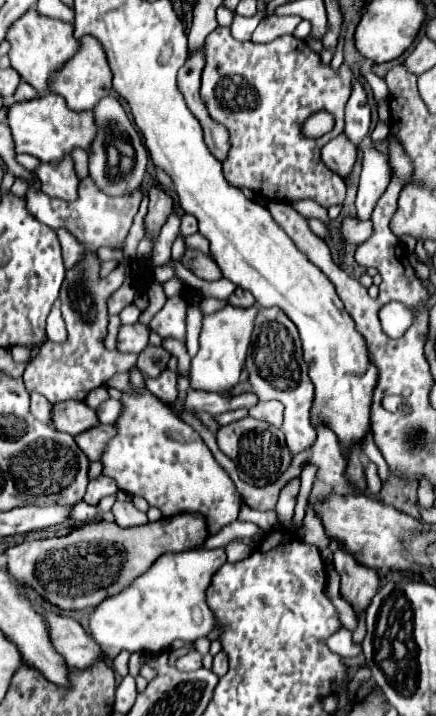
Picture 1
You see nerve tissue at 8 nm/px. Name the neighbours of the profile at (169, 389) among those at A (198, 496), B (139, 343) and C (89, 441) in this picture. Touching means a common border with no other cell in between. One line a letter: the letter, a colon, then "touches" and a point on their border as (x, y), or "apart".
A: touches (153, 393)
B: apart
C: apart

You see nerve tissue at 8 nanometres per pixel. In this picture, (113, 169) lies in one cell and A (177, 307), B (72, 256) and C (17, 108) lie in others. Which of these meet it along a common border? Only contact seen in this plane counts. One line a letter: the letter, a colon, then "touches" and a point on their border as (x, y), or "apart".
A: apart
B: apart
C: touches (94, 131)

